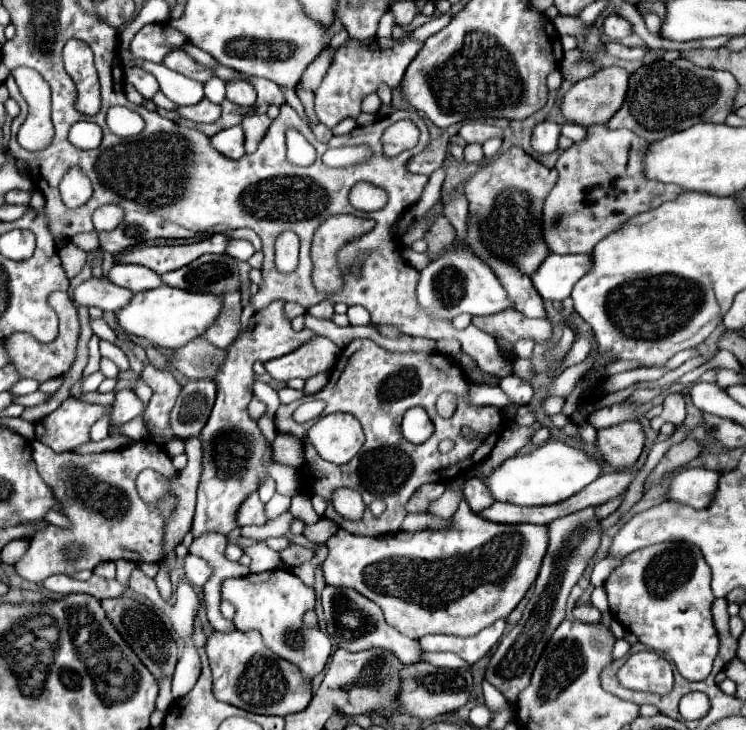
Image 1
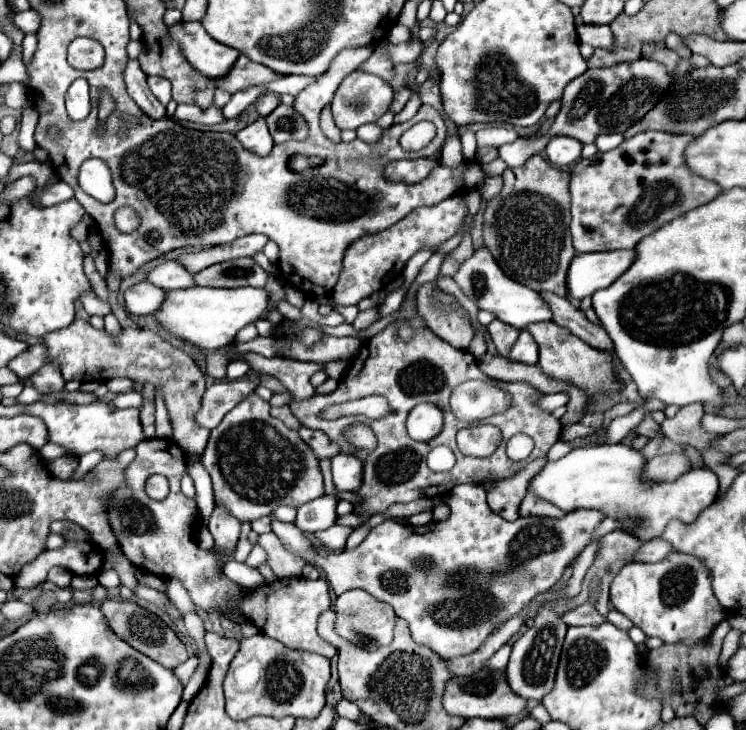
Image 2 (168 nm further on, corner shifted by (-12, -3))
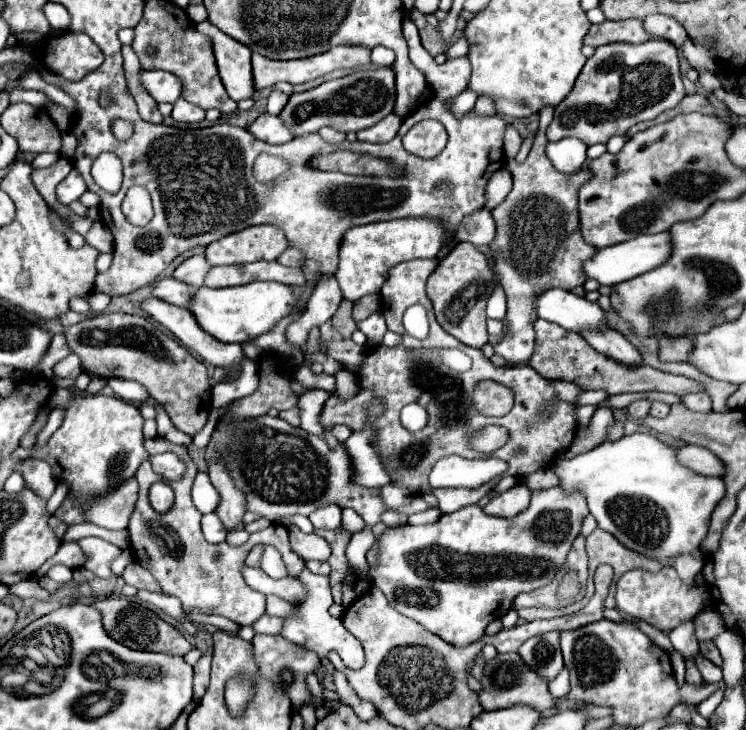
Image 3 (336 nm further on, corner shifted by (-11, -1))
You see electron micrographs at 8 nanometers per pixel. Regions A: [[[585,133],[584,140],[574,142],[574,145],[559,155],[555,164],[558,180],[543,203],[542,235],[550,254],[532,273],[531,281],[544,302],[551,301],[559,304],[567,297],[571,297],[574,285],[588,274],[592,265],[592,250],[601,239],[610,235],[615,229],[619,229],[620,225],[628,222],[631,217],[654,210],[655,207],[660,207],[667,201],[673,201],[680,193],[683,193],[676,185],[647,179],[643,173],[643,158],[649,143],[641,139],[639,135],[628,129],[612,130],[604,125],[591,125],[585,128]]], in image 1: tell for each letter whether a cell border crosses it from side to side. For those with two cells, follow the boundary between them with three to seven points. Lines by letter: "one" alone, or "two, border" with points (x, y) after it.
A: two, border (550, 252), (559, 254), (590, 254)

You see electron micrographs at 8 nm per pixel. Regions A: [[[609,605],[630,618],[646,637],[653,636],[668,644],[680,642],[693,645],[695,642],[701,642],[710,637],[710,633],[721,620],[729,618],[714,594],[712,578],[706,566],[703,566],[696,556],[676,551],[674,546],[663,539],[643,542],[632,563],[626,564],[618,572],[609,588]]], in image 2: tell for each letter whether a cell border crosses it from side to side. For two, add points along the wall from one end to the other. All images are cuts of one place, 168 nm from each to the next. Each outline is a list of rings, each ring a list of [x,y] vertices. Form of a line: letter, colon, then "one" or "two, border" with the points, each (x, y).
A: two, border (676, 551), (655, 562), (633, 561)

